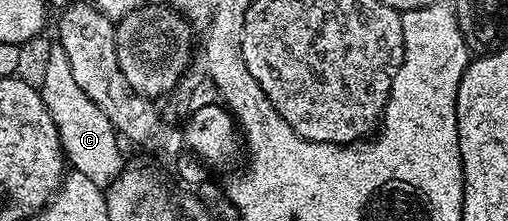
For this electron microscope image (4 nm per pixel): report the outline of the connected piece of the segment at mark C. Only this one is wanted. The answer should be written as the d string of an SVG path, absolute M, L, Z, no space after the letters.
M56 38L50 42L43 84L40 83L39 86L41 99L55 121L61 149L70 167L76 173L86 176L87 180L91 180L97 187L105 189L125 169L123 154L119 148L119 136L107 114L76 83L71 71L71 62L67 59L67 52L64 51L61 42Z

